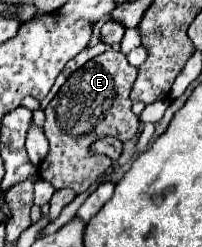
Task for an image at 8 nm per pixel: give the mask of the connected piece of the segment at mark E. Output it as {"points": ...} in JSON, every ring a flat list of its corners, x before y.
{"points":[[105,51,97,57,93,57,91,61,87,61,81,69,77,69,73,75,69,75,69,79,63,83,63,87,59,89,59,93,49,101,49,105,45,107,45,137,49,139,49,155,45,157,45,161,39,167,39,175,41,179,47,179,55,189,63,189,69,187,75,193,83,193,91,183,95,183,95,179,99,179,107,167,101,167,101,155,95,155,91,151,91,145,107,135,119,137,121,141,133,139,139,131,139,117,131,111,131,99,129,99,129,91,135,83,137,77,137,69,133,65,129,65,127,57,121,51]]}

